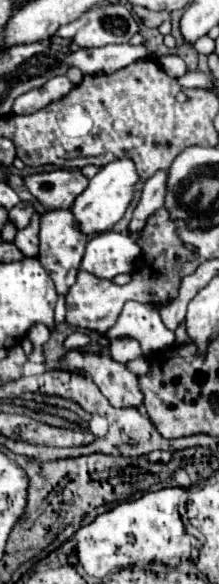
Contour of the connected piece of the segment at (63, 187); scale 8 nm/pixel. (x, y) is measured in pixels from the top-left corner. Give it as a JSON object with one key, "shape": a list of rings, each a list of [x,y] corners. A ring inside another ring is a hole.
{"shape":[[[52,170],[24,178],[32,196],[44,208],[68,208],[88,188],[88,178],[80,170]]]}

